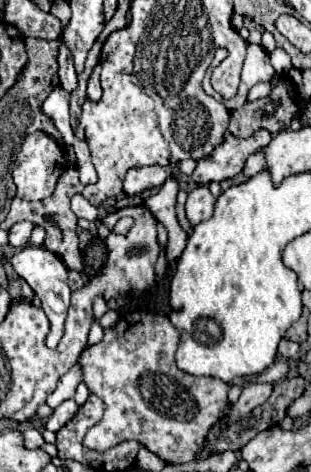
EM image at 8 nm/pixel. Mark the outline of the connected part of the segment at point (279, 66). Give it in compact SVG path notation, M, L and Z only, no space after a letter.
M277 48L275 52L271 52L269 58L271 66L273 66L275 72L277 72L277 76L287 76L289 70L293 68L293 66L291 66L291 58L289 58L289 54L287 54L285 50L281 50L281 48Z

